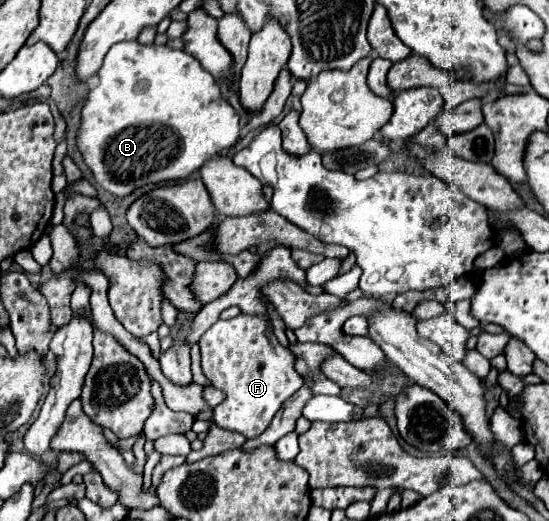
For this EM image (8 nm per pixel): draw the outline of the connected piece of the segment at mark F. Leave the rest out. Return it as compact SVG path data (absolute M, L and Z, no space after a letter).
M239 314L231 320L217 320L199 338L199 350L201 350L203 374L211 380L215 388L227 394L227 400L215 408L215 422L221 428L241 432L245 438L259 436L269 426L269 420L273 420L283 402L303 386L303 378L293 368L293 354L279 344L279 340L269 328L267 318L261 314Z

